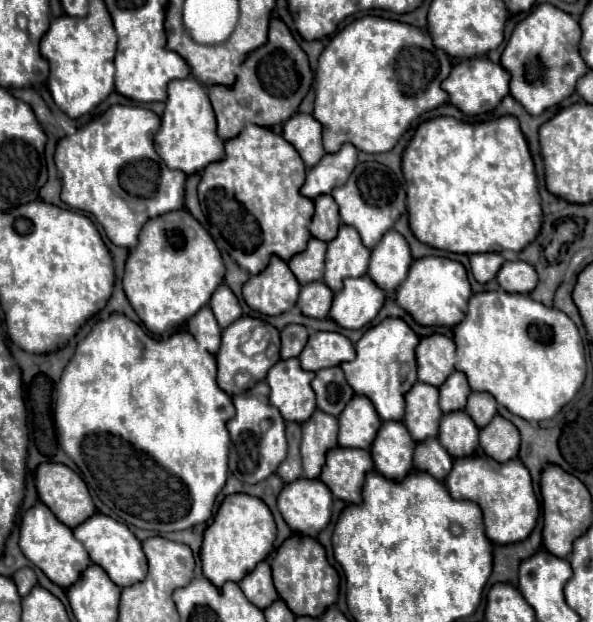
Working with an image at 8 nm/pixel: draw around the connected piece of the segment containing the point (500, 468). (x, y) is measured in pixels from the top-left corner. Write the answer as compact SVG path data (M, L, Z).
M474 453L462 459L454 459L454 467L446 477L444 485L454 499L468 499L482 507L486 535L492 543L506 545L522 541L530 535L530 531L536 525L540 505L532 489L530 473L526 471L524 463L518 457L506 463L498 463L484 453Z

